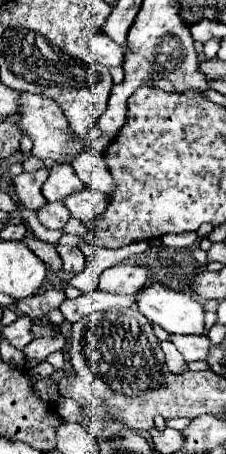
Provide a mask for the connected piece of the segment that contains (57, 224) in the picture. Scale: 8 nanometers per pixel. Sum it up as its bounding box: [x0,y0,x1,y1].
[38,202,70,230]

